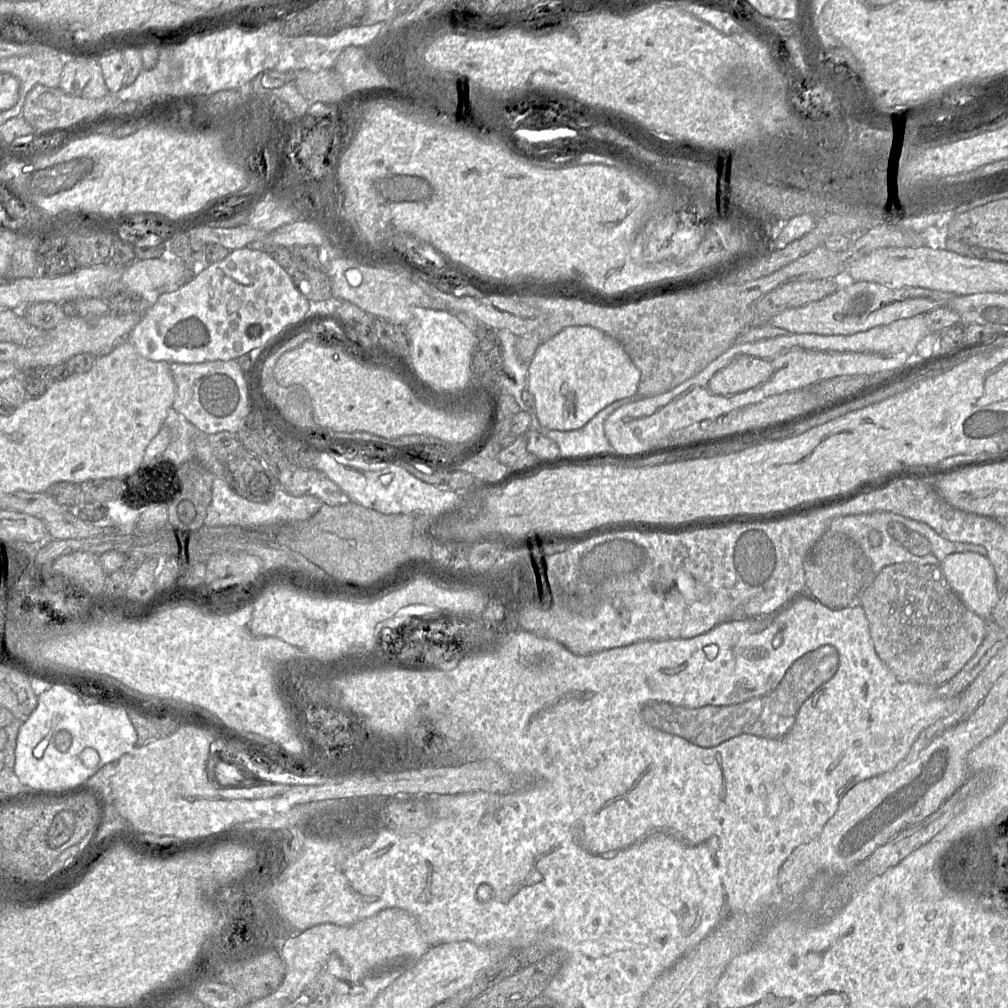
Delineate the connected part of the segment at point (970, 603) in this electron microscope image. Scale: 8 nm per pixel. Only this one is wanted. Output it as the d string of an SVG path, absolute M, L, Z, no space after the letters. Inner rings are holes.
M974 552L954 553L944 559L942 570L961 601L986 620L1001 597L990 560Z

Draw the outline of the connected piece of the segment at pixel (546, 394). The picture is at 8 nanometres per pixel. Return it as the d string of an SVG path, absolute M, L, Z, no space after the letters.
M569 326L537 348L528 365L527 390L534 396L536 418L542 429L571 431L585 426L613 402L636 396L640 375L618 340L595 327Z

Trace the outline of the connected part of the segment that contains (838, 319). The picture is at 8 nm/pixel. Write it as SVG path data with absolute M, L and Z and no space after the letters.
M858 281L841 287L821 300L786 309L773 316L768 323L791 334L851 335L899 319L926 314L935 308L947 306L956 296L962 295L916 286L894 289L876 282Z

